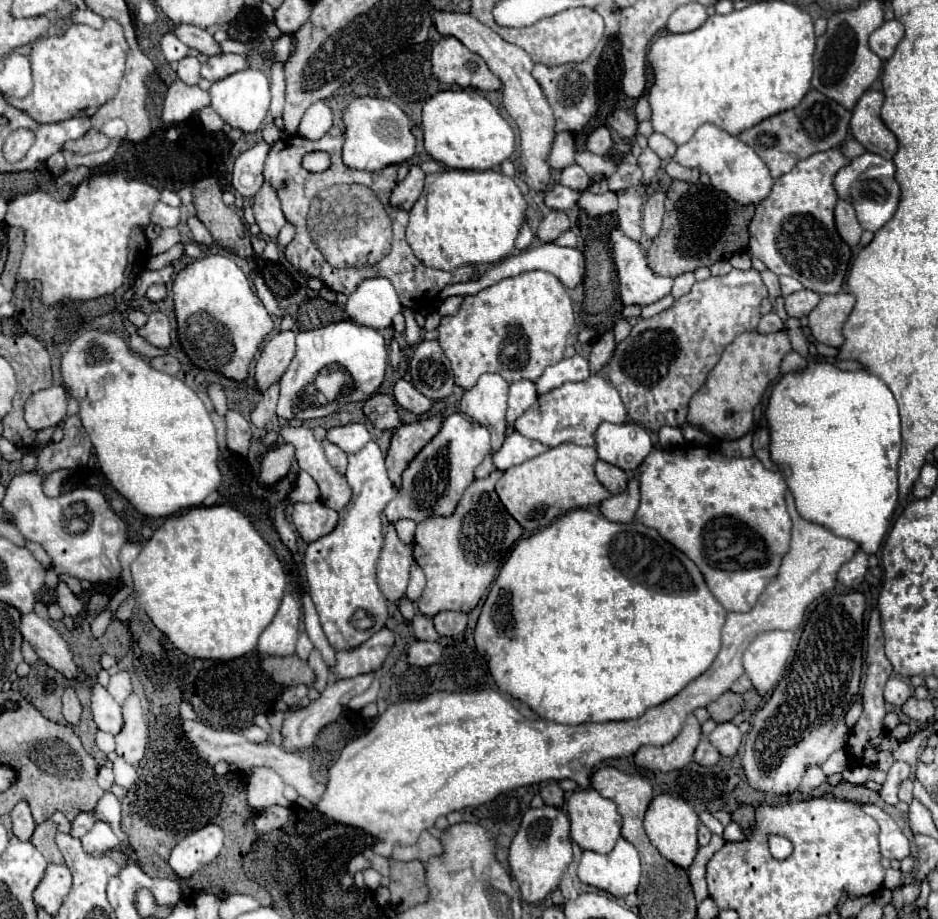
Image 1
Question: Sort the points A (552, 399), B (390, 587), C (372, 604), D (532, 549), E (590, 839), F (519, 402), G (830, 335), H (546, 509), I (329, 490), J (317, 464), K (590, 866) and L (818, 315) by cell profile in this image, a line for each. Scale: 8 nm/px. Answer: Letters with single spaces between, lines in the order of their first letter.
A
B
C
D
E
F
G L
H
I J
K

